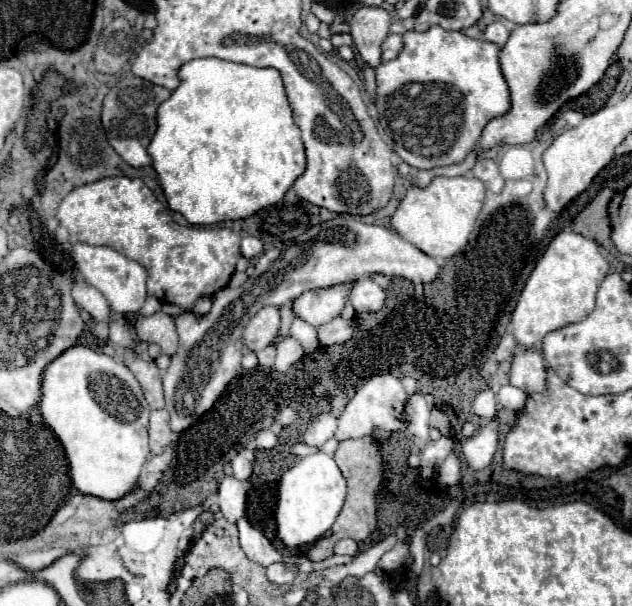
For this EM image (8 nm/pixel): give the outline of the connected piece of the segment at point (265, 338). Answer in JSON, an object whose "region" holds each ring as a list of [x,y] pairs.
{"region":[[[266,306],[244,328],[244,342],[250,350],[260,352],[268,344],[272,344],[278,328],[280,328],[278,308],[276,306]]]}

